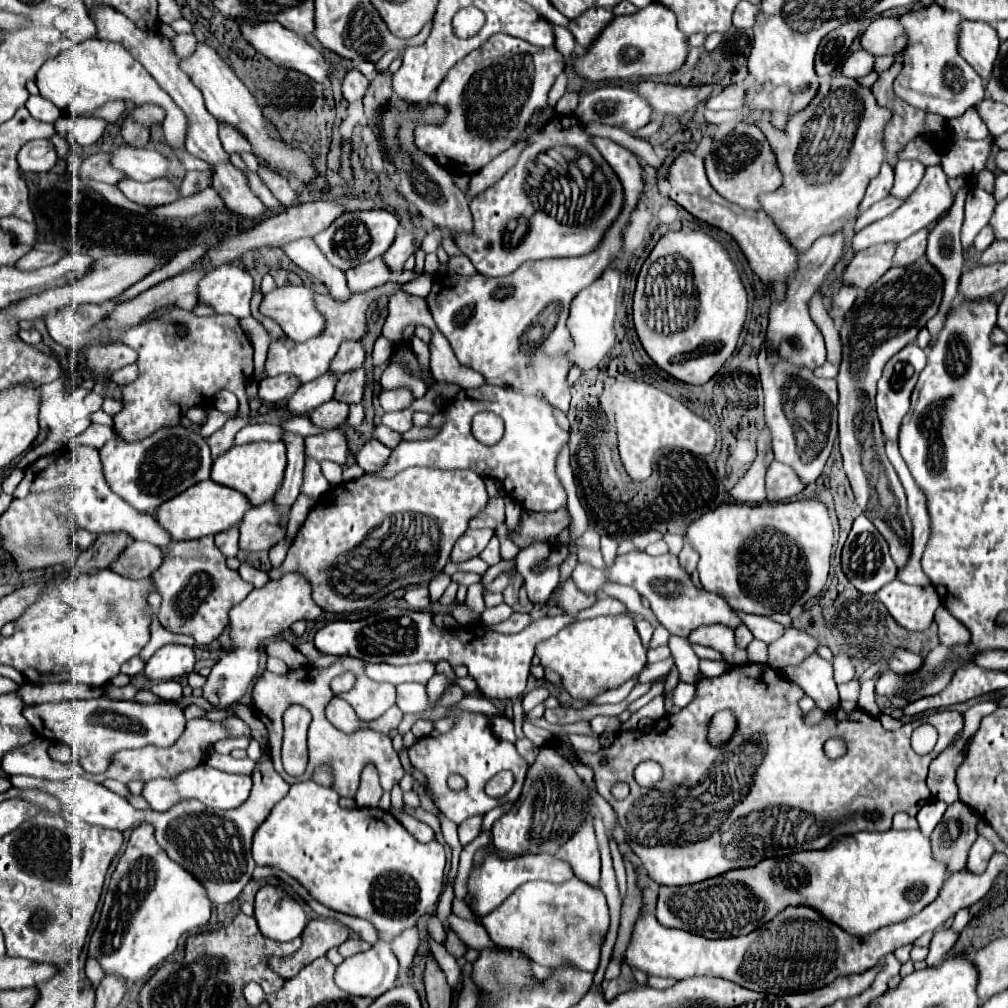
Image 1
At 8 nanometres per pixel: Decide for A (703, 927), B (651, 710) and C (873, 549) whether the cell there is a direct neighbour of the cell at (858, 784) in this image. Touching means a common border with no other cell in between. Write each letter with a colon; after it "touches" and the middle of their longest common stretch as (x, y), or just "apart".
A: touches (727, 871)
B: touches (628, 729)
C: apart

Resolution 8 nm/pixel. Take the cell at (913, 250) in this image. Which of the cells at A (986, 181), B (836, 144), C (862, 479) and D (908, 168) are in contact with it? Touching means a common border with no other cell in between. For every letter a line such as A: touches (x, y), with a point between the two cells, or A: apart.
A: apart
B: apart
C: touches (908, 264)
D: apart

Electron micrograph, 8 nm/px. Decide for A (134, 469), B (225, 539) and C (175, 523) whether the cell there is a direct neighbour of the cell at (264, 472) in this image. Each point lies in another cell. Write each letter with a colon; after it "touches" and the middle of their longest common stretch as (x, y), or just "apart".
A: touches (211, 469)
B: apart
C: touches (232, 488)

